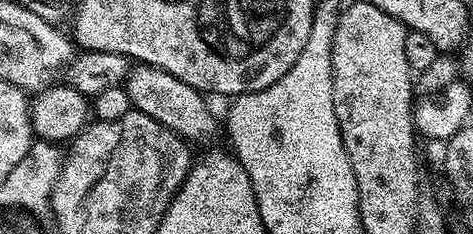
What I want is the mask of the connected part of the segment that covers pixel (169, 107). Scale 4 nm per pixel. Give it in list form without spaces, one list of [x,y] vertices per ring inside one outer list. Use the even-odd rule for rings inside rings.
[[[142,64],[132,65],[127,72],[125,89],[134,109],[153,116],[157,124],[165,124],[165,128],[178,134],[188,144],[211,142],[218,130],[220,133],[220,119],[218,122],[214,112],[207,107],[208,99],[189,84],[177,80],[177,76],[169,76],[169,72],[161,68]]]

